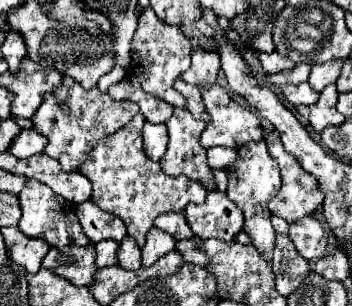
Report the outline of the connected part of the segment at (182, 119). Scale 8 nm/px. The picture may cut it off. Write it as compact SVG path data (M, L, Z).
M174 108L174 114L166 122L166 126L168 126L170 140L168 140L168 150L162 156L162 160L160 160L162 170L168 176L180 176L180 174L184 174L190 180L200 182L206 190L216 190L216 182L214 182L212 168L206 162L206 150L200 146L200 134L206 128L206 124L202 120L196 120L186 108Z

